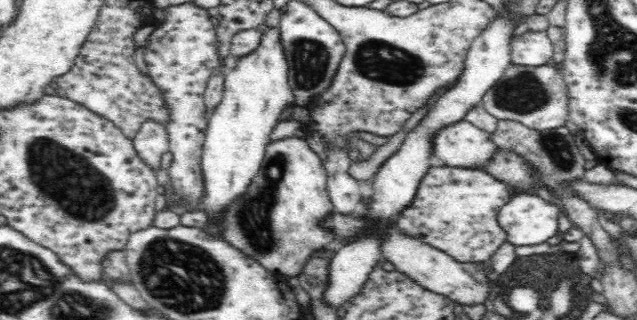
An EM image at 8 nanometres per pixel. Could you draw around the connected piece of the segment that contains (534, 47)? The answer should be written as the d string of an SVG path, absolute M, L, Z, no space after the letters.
M527 30L514 37L510 61L519 66L544 66L552 62L554 53L546 31Z

